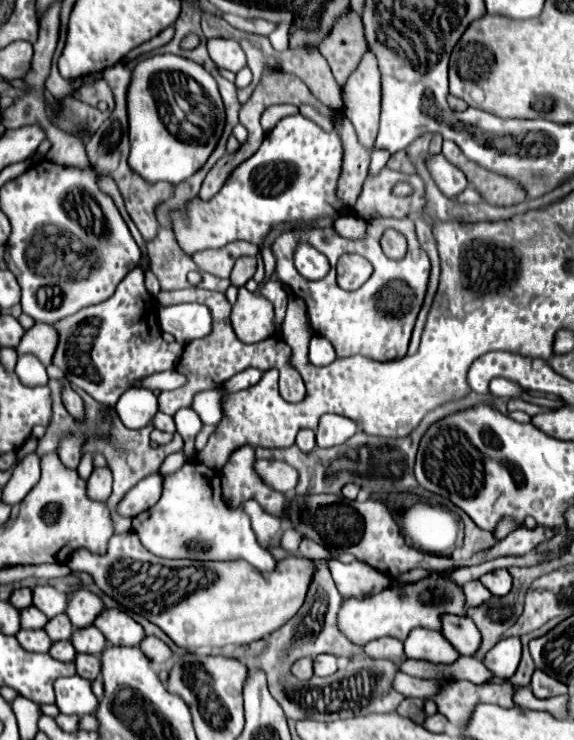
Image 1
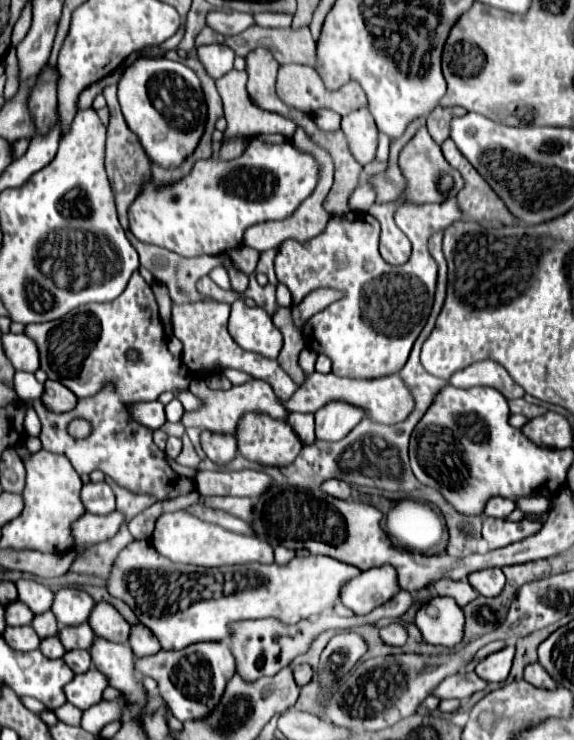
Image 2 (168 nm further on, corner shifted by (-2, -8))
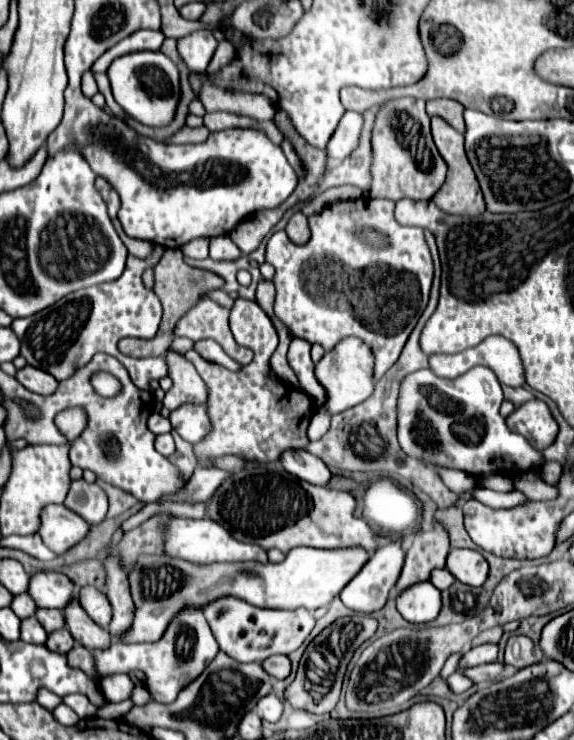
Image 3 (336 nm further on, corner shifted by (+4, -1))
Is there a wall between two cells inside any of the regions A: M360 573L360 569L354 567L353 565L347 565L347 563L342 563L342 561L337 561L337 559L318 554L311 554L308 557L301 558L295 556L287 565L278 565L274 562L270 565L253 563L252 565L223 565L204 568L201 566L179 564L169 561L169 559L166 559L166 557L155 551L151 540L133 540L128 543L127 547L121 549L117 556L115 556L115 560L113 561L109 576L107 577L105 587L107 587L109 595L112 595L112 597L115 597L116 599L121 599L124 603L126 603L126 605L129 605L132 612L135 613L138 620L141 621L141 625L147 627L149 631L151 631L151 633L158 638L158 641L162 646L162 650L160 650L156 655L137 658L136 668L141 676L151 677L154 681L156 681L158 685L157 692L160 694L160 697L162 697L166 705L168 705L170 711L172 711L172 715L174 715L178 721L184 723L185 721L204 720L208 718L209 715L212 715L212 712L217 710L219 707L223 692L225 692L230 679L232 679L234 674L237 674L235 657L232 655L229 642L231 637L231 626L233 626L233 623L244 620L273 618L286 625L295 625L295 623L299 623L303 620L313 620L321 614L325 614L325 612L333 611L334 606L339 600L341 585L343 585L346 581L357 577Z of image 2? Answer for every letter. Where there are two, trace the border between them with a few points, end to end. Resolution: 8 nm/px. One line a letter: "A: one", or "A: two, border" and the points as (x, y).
A: two, border (228, 641), (194, 642), (179, 649), (162, 650)

